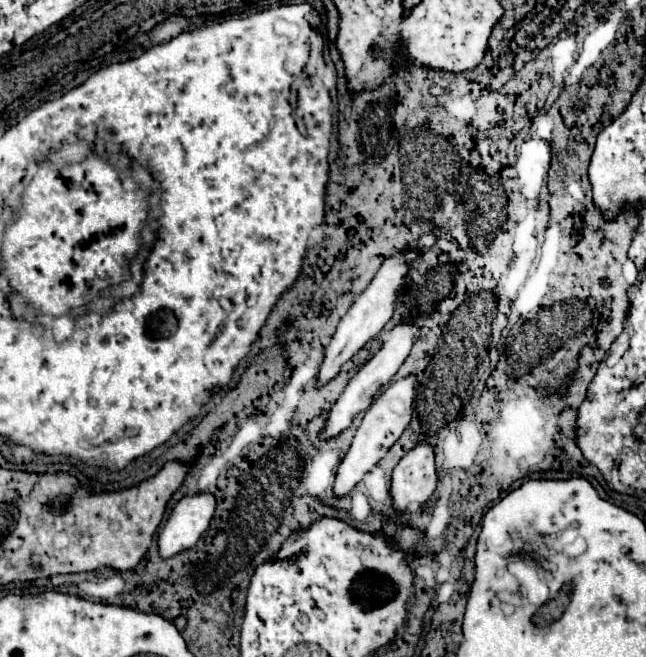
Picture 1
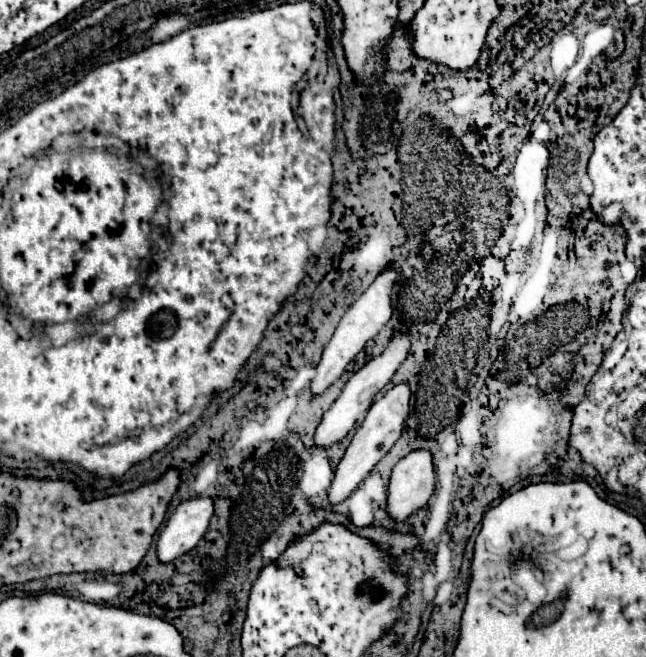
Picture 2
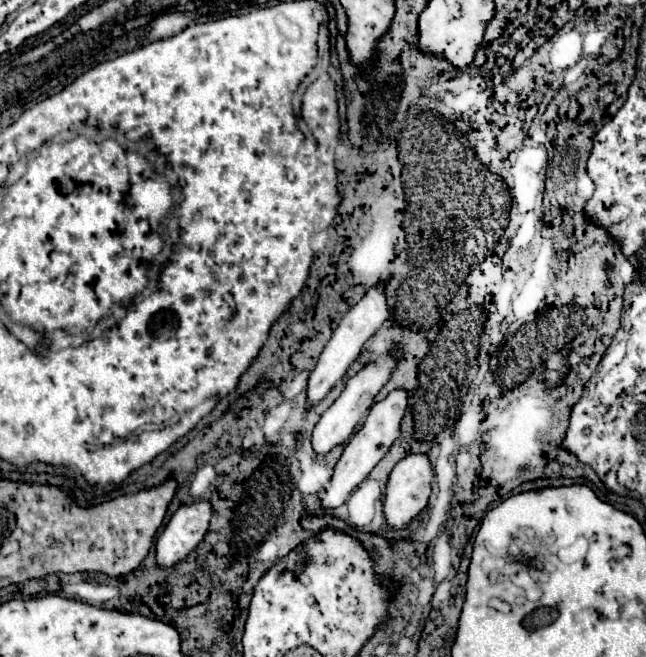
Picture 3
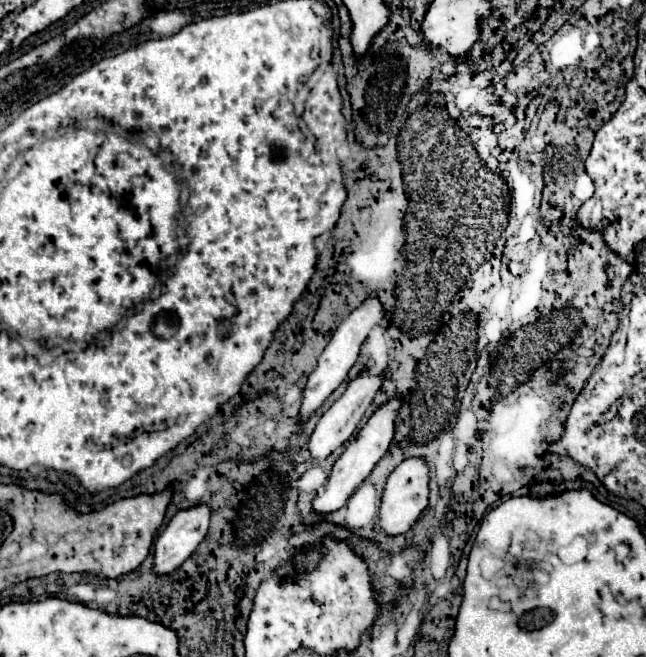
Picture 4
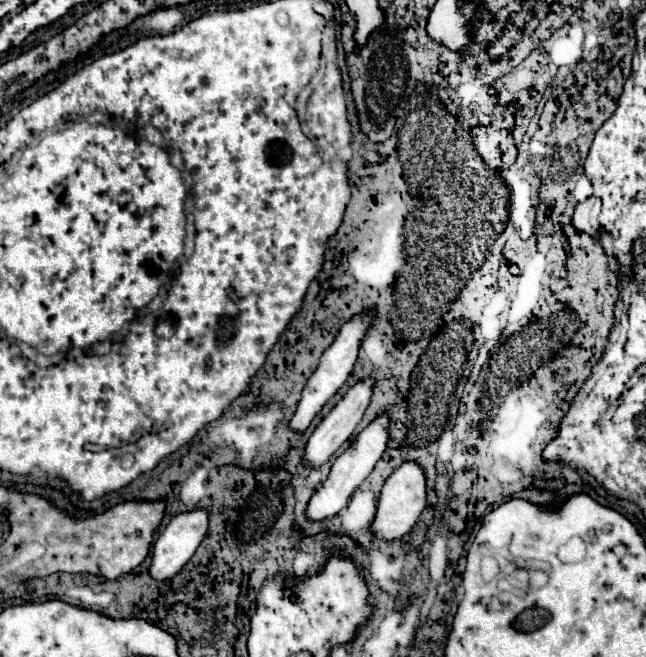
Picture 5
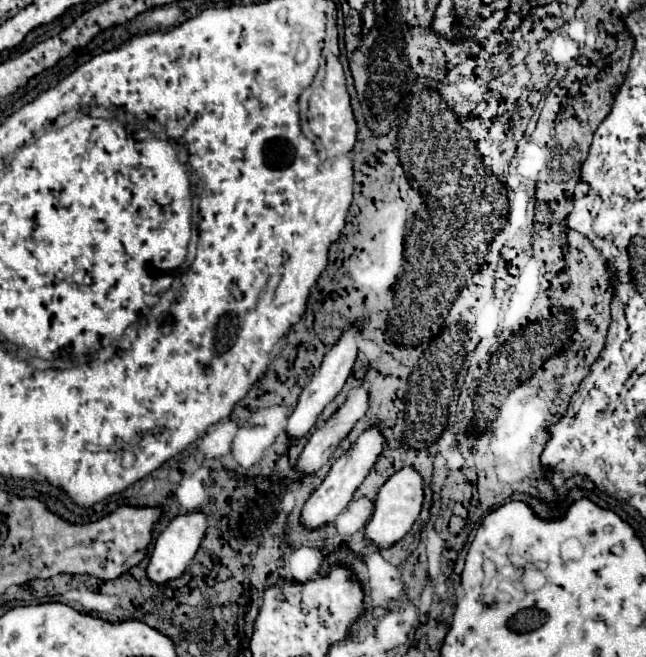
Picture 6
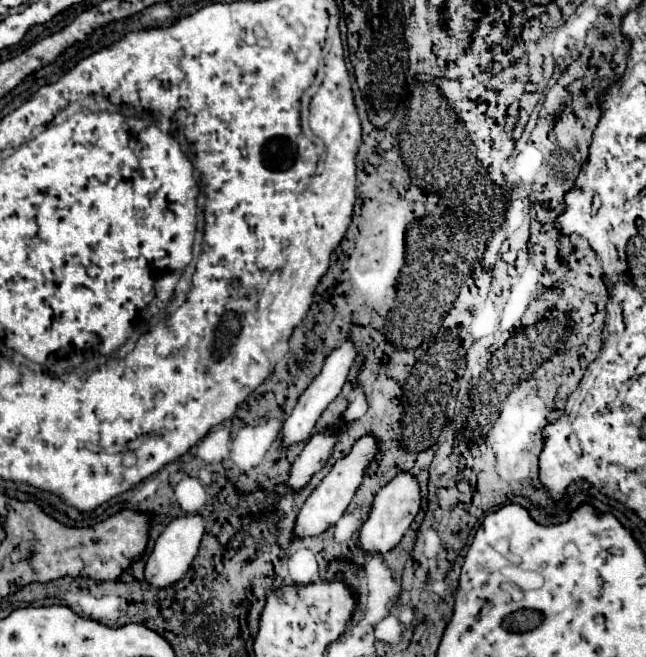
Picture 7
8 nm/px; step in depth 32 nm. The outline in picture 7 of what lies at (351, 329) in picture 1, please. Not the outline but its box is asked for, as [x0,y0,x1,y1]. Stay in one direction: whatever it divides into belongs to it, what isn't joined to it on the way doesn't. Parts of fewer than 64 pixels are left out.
[280,340,356,450]

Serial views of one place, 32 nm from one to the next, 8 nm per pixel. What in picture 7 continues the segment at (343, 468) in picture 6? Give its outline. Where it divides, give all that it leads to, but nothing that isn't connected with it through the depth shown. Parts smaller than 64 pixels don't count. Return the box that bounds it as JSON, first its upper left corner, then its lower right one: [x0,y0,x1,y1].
[292,436,376,538]

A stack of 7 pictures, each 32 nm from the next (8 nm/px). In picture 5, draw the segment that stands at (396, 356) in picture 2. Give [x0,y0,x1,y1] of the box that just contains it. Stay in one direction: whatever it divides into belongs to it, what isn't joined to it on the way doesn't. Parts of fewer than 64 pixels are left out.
[302,380,372,468]

